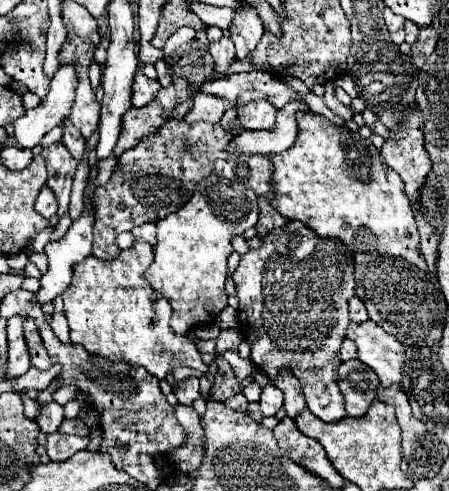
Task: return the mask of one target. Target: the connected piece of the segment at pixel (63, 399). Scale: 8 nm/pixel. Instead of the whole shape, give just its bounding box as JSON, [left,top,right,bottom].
[53,385,79,405]

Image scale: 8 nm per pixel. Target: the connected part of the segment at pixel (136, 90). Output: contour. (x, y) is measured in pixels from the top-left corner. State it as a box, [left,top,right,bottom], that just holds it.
[133,73,161,107]

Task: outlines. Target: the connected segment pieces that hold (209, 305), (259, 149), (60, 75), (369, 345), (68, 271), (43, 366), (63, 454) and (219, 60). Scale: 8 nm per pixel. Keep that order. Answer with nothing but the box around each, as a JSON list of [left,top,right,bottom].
[[145,179,259,333],[229,101,311,153],[15,65,77,149],[347,321,405,387],[35,199,95,307],[23,319,53,371],[47,433,89,461],[209,37,235,73]]

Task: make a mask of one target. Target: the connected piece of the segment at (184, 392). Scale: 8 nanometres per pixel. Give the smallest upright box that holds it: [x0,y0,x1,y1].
[173,377,201,407]

